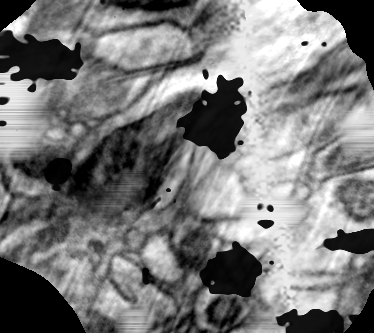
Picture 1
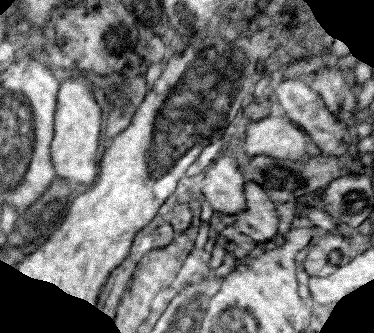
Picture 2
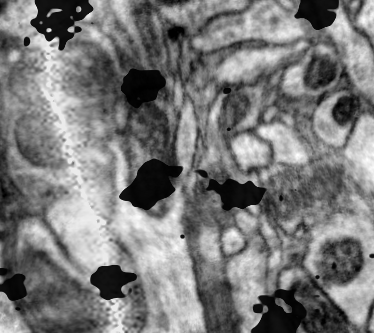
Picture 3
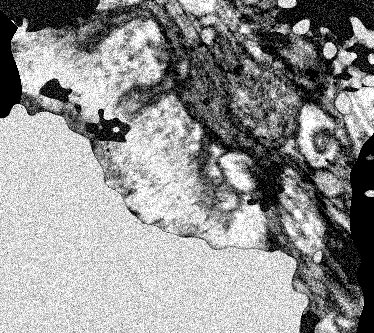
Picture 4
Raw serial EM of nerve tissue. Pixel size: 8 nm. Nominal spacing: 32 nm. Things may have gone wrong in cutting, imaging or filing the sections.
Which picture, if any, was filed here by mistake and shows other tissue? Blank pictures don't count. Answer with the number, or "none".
4

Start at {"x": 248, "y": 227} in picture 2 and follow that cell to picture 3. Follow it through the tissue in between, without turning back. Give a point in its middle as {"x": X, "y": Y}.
{"x": 287, "y": 146}

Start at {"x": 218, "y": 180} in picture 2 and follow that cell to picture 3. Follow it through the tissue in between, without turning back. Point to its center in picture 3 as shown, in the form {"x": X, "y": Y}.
{"x": 247, "y": 151}

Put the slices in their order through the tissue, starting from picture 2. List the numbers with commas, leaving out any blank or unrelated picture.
2, 1, 3

